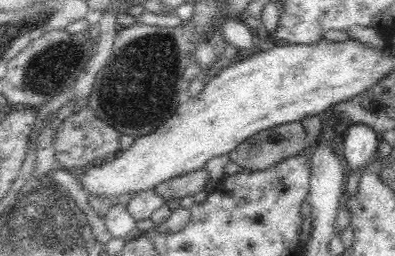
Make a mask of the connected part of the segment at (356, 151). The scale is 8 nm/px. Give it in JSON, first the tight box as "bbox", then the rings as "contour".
{"bbox":[343,124,378,180],"contour":[[[353,124],[347,129],[343,139],[344,157],[347,169],[344,170],[345,180],[352,172],[361,171],[378,147],[377,134],[371,126]]]}

